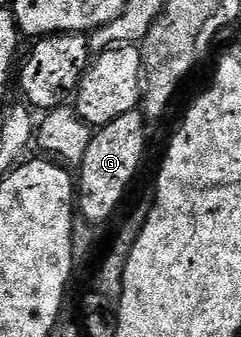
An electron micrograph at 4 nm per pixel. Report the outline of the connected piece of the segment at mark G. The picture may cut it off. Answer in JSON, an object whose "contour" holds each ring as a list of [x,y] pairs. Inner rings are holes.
{"contour":[[[140,110],[128,111],[94,134],[87,153],[79,164],[79,211],[90,224],[97,225],[113,215],[113,210],[121,203],[129,182],[137,175],[141,162],[145,159],[145,146],[149,135],[145,132],[147,119]],[[82,195],[82,199],[81,199]]]}

